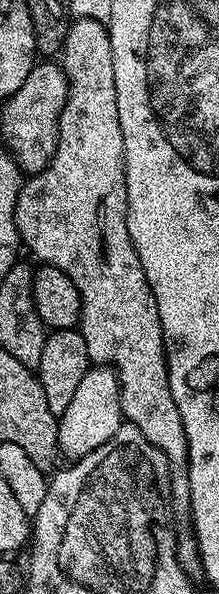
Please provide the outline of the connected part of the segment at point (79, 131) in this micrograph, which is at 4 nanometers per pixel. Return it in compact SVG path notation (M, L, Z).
M76 19L69 26L68 36L64 42L62 52L62 66L64 76L68 78L68 100L60 114L58 125L58 141L56 152L50 161L50 165L37 175L23 180L18 201L16 202L16 228L20 234L20 242L25 248L28 247L40 258L41 264L49 267L62 269L70 281L78 289L82 297L82 313L80 314L80 326L78 330L86 341L89 360L93 364L111 367L116 372L120 382L120 400L122 401L122 413L125 420L132 423L166 457L166 461L172 470L172 501L177 508L187 508L191 504L190 481L188 480L188 442L186 441L186 429L182 425L182 416L178 414L178 405L174 405L174 393L170 389L170 377L168 376L168 358L164 352L164 338L162 337L162 325L158 317L158 305L154 301L154 293L146 281L146 273L142 273L142 261L138 261L138 253L130 241L128 232L128 194L126 193L126 173L124 172L124 142L122 141L122 125L118 125L118 93L114 89L114 57L110 49L110 37L107 26L98 19Z

